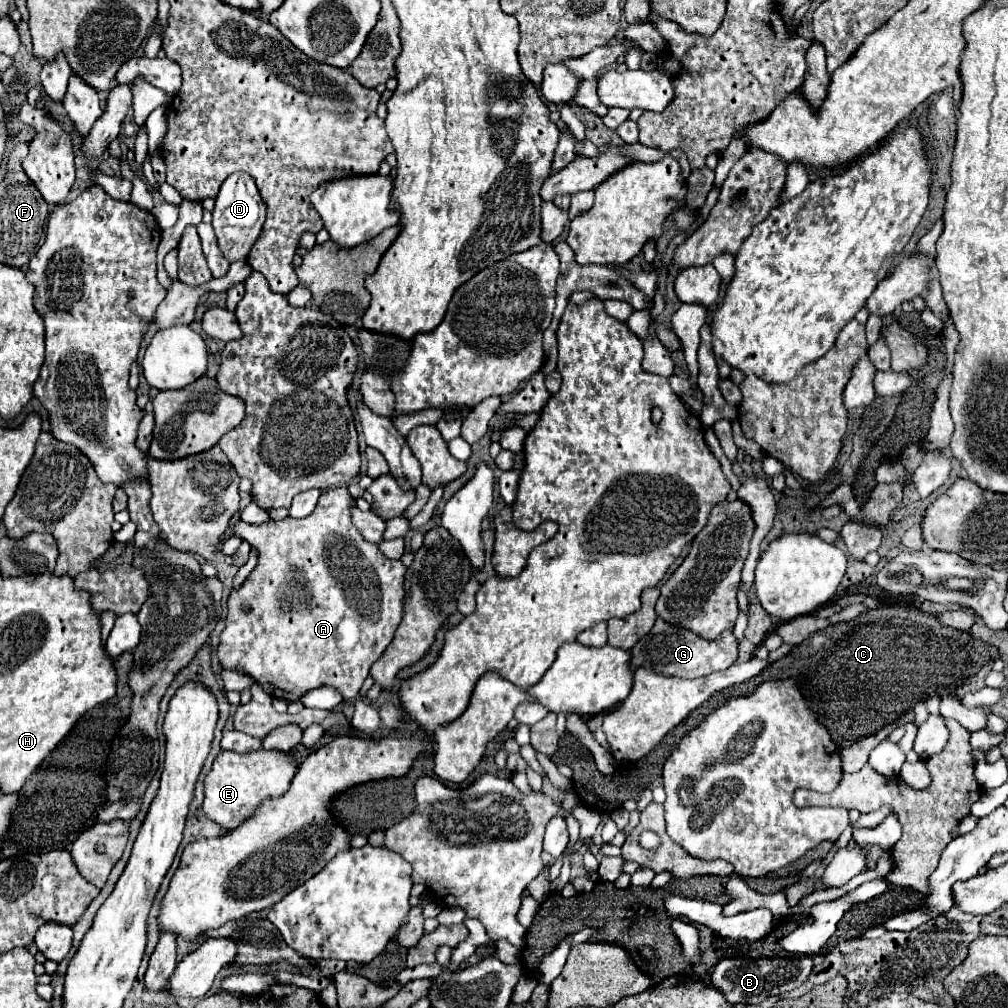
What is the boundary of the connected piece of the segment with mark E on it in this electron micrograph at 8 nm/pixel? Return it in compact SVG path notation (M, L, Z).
M257 749L251 753L221 751L213 761L213 769L205 777L205 801L203 811L209 819L219 823L225 831L233 831L243 819L247 819L265 797L283 795L289 789L299 763L283 751Z

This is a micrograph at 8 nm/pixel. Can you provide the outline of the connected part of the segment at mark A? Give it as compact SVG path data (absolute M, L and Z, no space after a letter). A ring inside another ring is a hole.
M347 487L321 493L315 511L305 519L267 519L261 525L237 521L227 535L247 541L257 553L257 569L247 577L241 589L229 595L229 613L217 645L217 657L225 669L237 669L251 675L271 697L297 701L307 691L329 685L347 701L359 695L371 665L383 655L393 641L395 629L403 619L403 581L405 565L387 559L377 543L369 543L351 521L351 503ZM249 603L251 611L243 613L241 605Z

